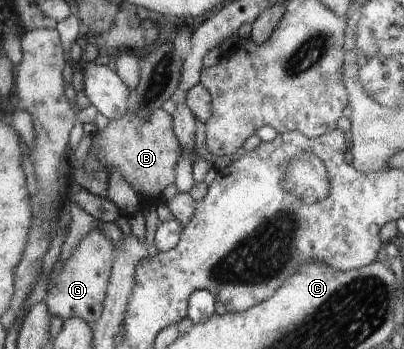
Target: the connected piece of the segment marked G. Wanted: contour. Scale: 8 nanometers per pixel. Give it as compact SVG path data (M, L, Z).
M95 228L83 237L65 261L55 284L49 290L46 303L51 314L63 322L81 318L89 323L97 323L104 315L104 303L108 296L114 257L115 243L102 230Z

